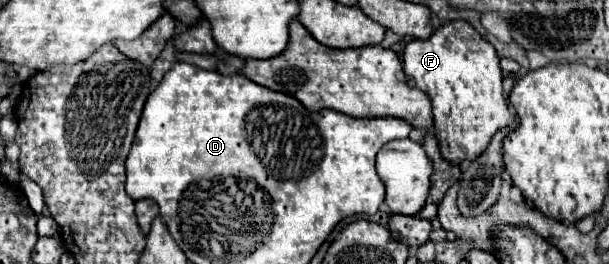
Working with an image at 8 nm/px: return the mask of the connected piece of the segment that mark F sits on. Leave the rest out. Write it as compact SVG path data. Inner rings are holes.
M454 20L438 30L432 32L430 38L426 40L410 40L408 46L404 48L404 74L408 86L420 88L422 92L428 94L432 100L432 112L434 112L434 132L440 140L440 152L446 160L452 160L454 164L460 164L464 160L476 160L486 146L490 144L492 136L506 126L516 126L516 118L510 112L504 90L502 90L502 72L500 72L500 58L494 50L494 46L484 40L470 22L466 20Z

